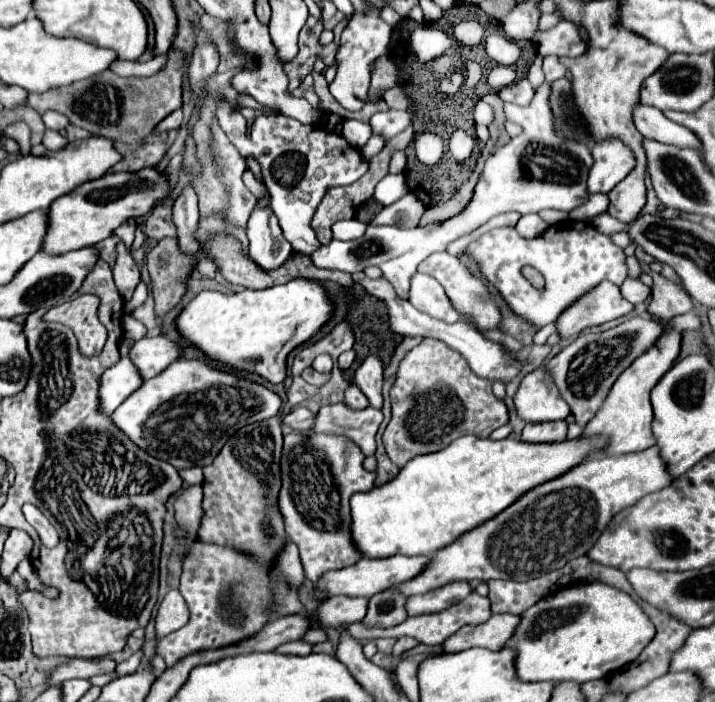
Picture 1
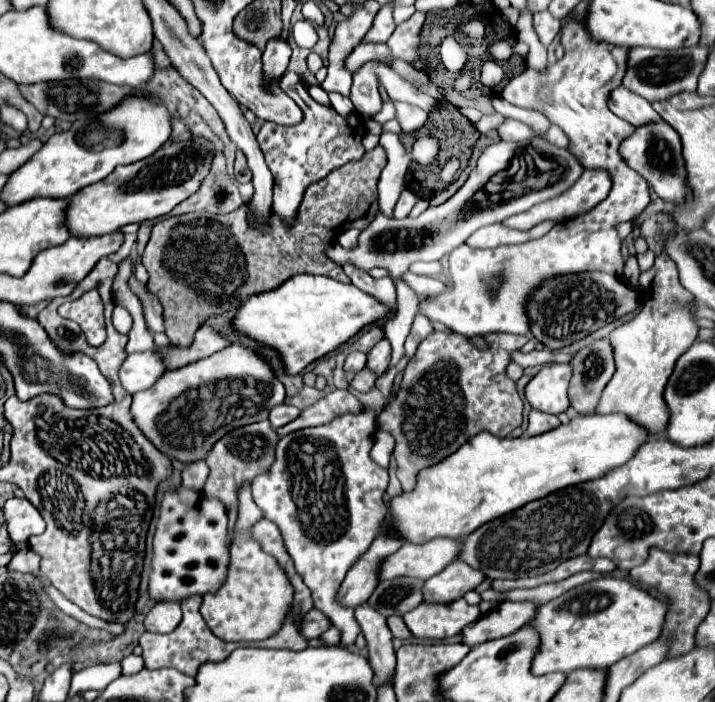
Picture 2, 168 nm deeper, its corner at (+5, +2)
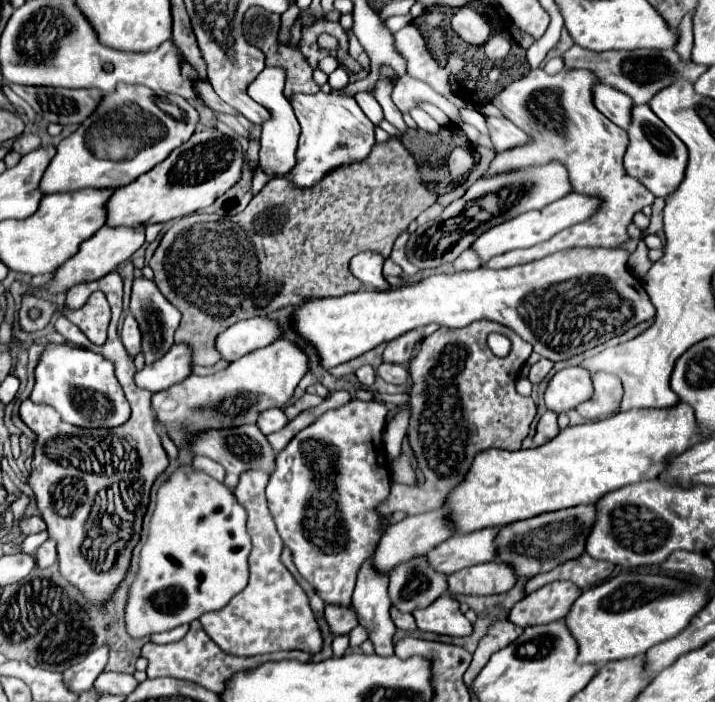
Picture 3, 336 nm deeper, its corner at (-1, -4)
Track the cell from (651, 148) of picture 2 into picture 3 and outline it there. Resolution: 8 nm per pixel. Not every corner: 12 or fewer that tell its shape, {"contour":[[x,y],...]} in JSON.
{"contour":[[648,105],[632,109],[624,169],[656,197],[684,179],[688,151]]}

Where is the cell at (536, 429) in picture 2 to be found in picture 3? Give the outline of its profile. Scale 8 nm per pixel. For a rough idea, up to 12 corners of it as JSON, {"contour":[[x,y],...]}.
{"contour":[[546,411],[534,435],[534,445],[544,445],[558,435],[556,413]]}

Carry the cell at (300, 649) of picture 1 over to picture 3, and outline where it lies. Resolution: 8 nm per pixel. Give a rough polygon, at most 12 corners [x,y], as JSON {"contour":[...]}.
{"contour":[[348,635],[336,636],[333,656],[341,657],[349,647]]}

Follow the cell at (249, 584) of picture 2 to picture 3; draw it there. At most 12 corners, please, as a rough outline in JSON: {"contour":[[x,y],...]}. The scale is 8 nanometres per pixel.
{"contour":[[268,473],[240,477],[250,581],[204,613],[230,655],[316,653],[322,635],[304,589],[282,565],[266,507]]}

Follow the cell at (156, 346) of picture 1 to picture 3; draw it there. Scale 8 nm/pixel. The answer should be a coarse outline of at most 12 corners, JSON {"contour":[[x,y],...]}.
{"contour":[[266,317],[234,323],[216,337],[222,361],[270,345],[280,329]]}

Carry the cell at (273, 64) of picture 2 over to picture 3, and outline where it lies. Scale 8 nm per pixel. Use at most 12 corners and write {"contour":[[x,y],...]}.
{"contour":[[266,67],[248,87],[270,111],[260,169],[288,173],[300,125],[284,95],[286,71]]}

